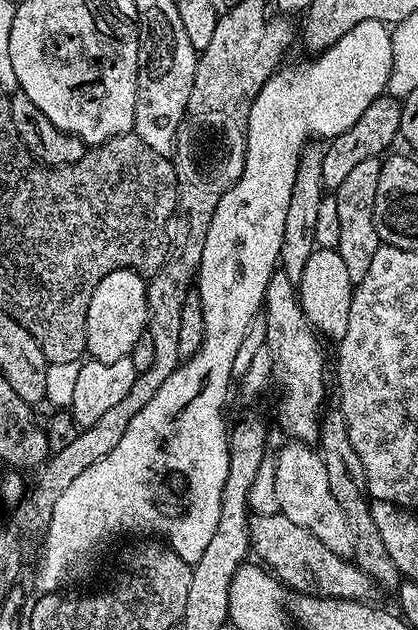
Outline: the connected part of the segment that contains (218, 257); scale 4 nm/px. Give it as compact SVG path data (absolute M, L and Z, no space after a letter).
M372 18L364 20L359 22L359 26L347 30L347 34L343 34L343 38L339 38L324 52L309 59L313 60L305 60L302 64L286 63L278 68L273 77L263 86L263 90L259 90L255 102L251 102L251 114L247 118L247 150L245 151L243 174L234 182L231 190L227 190L227 194L223 194L219 206L215 206L215 218L211 218L211 226L207 230L207 242L203 242L201 268L197 272L195 281L195 291L201 295L201 305L203 306L203 342L199 346L199 350L190 360L178 364L177 369L171 374L171 378L167 378L167 382L163 382L163 386L159 386L159 390L155 390L155 398L151 398L151 402L147 402L147 406L143 406L143 410L139 410L139 414L135 414L135 419L127 425L127 431L123 434L123 439L119 441L119 446L115 446L115 450L111 450L111 454L107 454L105 464L97 462L97 472L83 470L83 474L79 474L79 478L75 478L75 482L71 482L71 486L67 486L67 490L63 490L65 504L55 502L51 530L44 533L45 545L41 548L41 561L37 564L37 577L33 580L34 586L38 588L36 590L38 593L61 592L68 589L65 588L68 584L83 579L88 574L93 559L97 556L93 548L99 547L101 540L113 540L116 536L129 535L141 536L137 538L156 538L158 541L168 544L171 550L175 550L175 554L179 554L179 558L183 558L183 562L192 565L196 564L198 556L203 554L201 544L208 546L211 543L209 528L219 526L219 506L221 504L217 500L217 480L227 482L231 428L228 423L225 425L225 399L229 396L229 383L233 384L235 380L232 374L234 357L238 353L238 347L243 341L248 326L251 325L253 318L262 311L267 282L271 282L271 274L278 271L279 268L281 247L283 246L283 222L287 219L287 205L291 202L291 186L295 186L295 172L299 170L301 151L306 144L310 143L311 138L332 138L343 134L343 130L351 130L351 126L355 126L355 122L359 122L359 114L363 114L363 110L367 110L367 106L371 106L371 102L375 102L375 98L379 98L386 91L388 76L391 74L392 68L390 29Z

